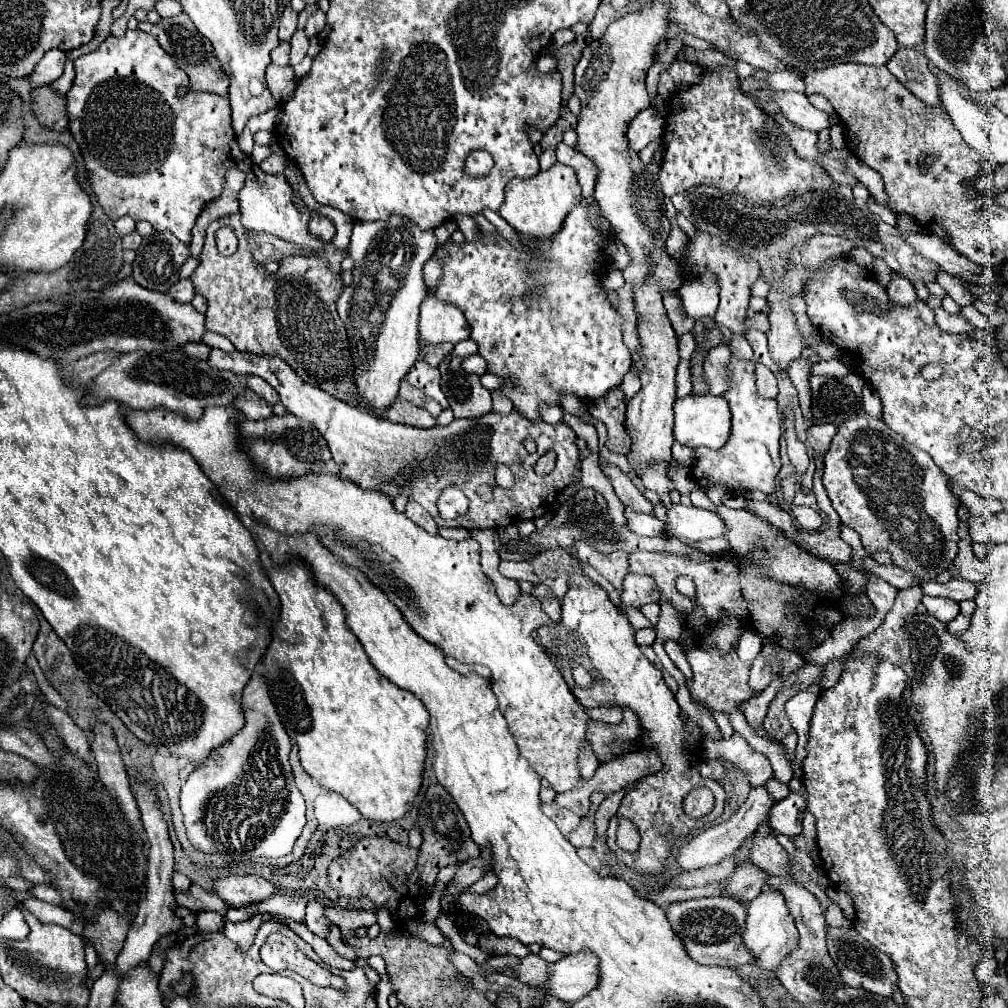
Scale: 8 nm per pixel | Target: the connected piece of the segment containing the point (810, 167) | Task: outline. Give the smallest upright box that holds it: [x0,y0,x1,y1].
[659,68,835,206]

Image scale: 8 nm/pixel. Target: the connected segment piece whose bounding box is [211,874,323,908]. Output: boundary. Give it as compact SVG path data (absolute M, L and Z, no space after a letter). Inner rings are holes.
M255 874L219 876L213 880L211 890L217 896L221 896L221 900L225 904L229 904L231 908L245 908L251 904L259 904L263 900L269 900L275 894L281 894L281 896L291 894L291 896L305 898L305 900L315 900L315 898L323 896L321 892L315 892L315 890L285 890L285 888L279 888L279 886L271 884L269 880L255 876Z

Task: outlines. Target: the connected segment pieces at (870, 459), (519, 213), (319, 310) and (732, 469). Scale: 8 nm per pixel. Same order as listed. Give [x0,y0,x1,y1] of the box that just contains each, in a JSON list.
[[823,414,959,582],[499,162,581,238],[191,214,367,410],[693,358,783,494]]

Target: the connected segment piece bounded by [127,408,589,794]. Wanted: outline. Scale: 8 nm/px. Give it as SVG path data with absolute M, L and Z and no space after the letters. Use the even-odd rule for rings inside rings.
M205 408L199 422L189 422L179 414L167 410L153 412L127 412L129 426L141 440L147 442L171 442L187 450L203 468L203 472L219 486L221 494L235 506L239 516L249 516L255 522L269 526L281 534L317 534L319 542L335 556L339 556L347 566L361 570L371 584L381 588L385 596L399 608L405 622L421 636L423 640L435 644L443 650L445 656L451 656L463 664L481 664L491 670L491 688L499 700L499 710L505 716L511 734L519 746L521 756L531 764L531 768L547 778L551 788L557 794L573 790L579 786L579 754L581 746L587 742L589 716L585 708L571 694L567 684L563 682L561 672L547 658L545 650L535 642L531 632L539 626L553 626L549 616L543 612L541 602L531 594L521 592L519 600L513 606L503 606L497 598L493 582L481 572L481 554L479 544L473 538L467 540L445 540L439 534L427 534L415 522L411 522L405 514L399 514L391 500L381 492L361 490L357 484L349 480L341 480L339 476L317 474L317 476L301 476L289 482L267 482L245 456L243 450L237 448L237 416L231 408Z

